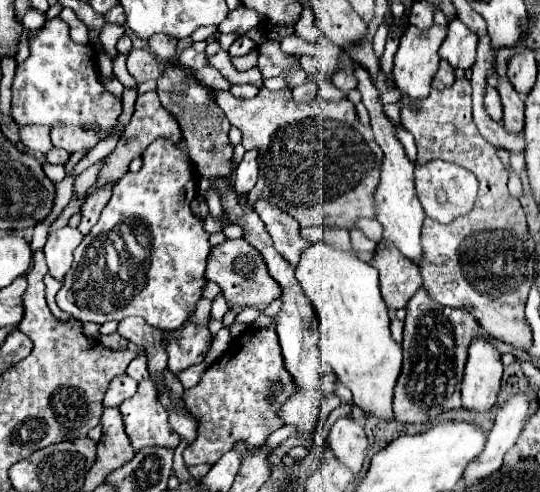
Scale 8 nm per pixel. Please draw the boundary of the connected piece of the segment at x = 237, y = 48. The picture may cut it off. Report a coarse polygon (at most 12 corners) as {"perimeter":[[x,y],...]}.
{"perimeter":[[240,36],[228,50],[230,57],[244,56],[257,45]]}

